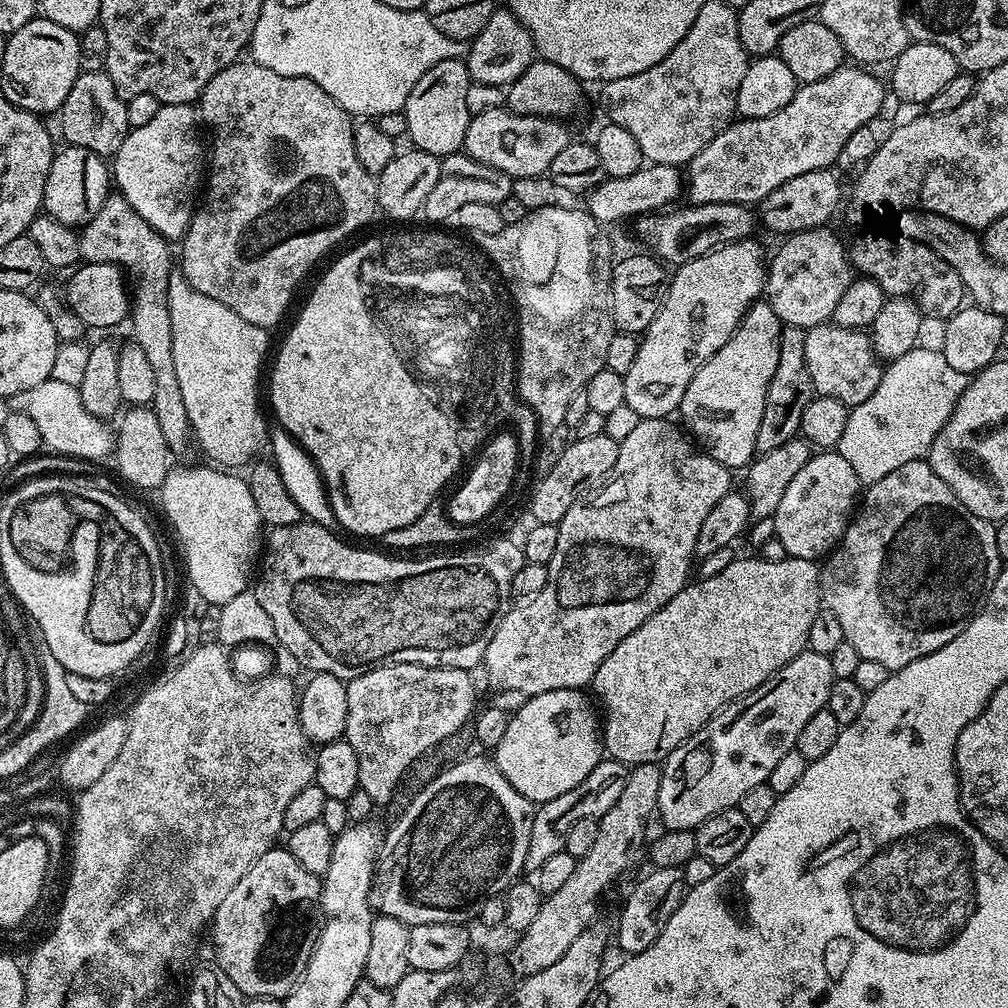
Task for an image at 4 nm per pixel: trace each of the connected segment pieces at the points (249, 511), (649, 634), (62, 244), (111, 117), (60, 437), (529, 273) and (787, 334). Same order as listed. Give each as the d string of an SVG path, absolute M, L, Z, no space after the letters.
M216 466L207 467L173 467L158 495L178 544L180 539L182 564L188 567L187 583L189 580L196 587L208 606L223 606L230 598L249 591L262 552L262 525L247 479L239 480L239 475Z
M789 556L782 562L766 562L759 558L753 558L753 560L734 558L730 562L730 566L726 566L726 570L722 570L722 574L714 574L714 578L705 580L696 578L685 584L683 590L674 594L674 598L670 598L670 602L666 602L666 606L662 606L653 616L646 618L646 622L642 622L642 626L638 626L638 630L634 630L634 634L626 634L626 638L622 638L622 642L618 642L618 646L614 646L610 658L606 658L606 662L602 662L602 666L598 666L598 670L594 674L590 688L591 691L596 691L595 699L598 704L598 699L600 699L603 751L611 759L629 766L660 764L667 760L668 755L682 741L689 740L700 727L712 719L717 712L721 712L727 704L734 703L738 698L750 694L750 690L762 686L762 682L766 682L766 678L770 678L775 672L782 670L782 666L786 666L786 662L790 662L797 654L805 651L810 638L810 625L814 623L820 607L822 607L820 568L811 560L793 556Z
M119 194L108 195L102 210L98 210L92 221L79 229L80 240L72 232L75 231L62 230L61 225L55 222L48 222L45 228L40 222L34 222L26 234L38 242L49 269L71 269L81 261L90 264L106 262L117 264L130 273L130 325L136 331L134 343L142 346L154 370L154 398L150 407L158 418L169 453L176 458L186 455L194 448L194 433L186 414L186 401L182 399L182 386L178 386L178 370L174 370L174 344L168 309L168 279L174 274L174 252L168 249L171 248L169 241L144 219L138 218L138 210L134 210L134 206Z
M103 70L81 71L74 86L70 86L70 94L66 94L66 102L62 102L58 119L59 135L64 136L65 145L90 150L105 158L115 156L118 146L122 146L130 131L126 122L126 101L118 98L114 82L110 82L108 73Z
M50 379L46 382L41 382L39 386L33 386L30 390L22 390L22 394L14 394L7 397L6 404L9 404L7 407L11 411L27 414L36 423L38 431L42 433L44 448L51 450L53 453L89 462L100 462L103 456L111 457L113 455L113 429L108 429L109 425L105 421L101 420L99 416L93 416L90 410L86 410L86 406L82 406L79 388L66 386L66 382L58 382L57 380Z
M546 206L542 210L534 210L528 212L522 222L514 222L506 224L502 230L498 230L498 234L482 234L475 237L474 244L481 253L492 259L494 267L500 271L499 279L508 283L508 288L512 291L510 295L511 303L514 305L515 311L518 313L518 367L516 369L516 392L519 399L536 415L536 424L541 428L541 433L547 433L557 429L558 426L564 424L566 418L566 410L570 406L574 394L583 392L587 388L590 378L594 378L594 374L598 374L603 370L606 362L606 349L610 346L610 338L614 334L614 325L612 323L612 306L610 297L612 294L612 265L614 263L614 255L612 256L612 244L608 241L605 229L597 222L595 218L588 213L583 207L563 208L562 206Z
M783 325L780 329L778 366L774 369L774 378L770 378L762 423L758 426L757 453L775 450L782 446L782 442L790 442L800 436L802 410L806 410L813 395L810 374L806 370L806 331L798 326Z

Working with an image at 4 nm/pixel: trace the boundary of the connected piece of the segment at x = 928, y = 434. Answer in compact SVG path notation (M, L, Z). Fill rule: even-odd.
M917 346L902 354L902 358L887 361L878 390L848 413L838 451L850 462L861 485L886 478L886 474L898 470L898 466L906 466L906 462L925 459L934 438L946 426L958 398L966 390L970 377L953 370L943 352L924 347Z

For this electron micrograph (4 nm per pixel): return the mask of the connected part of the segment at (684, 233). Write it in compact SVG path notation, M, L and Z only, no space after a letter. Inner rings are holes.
M691 203L687 206L688 208L680 207L673 207L665 214L645 214L635 221L637 234L653 248L649 249L668 266L685 264L702 254L721 248L723 244L747 240L753 235L752 227L757 227L758 224L753 209L747 204Z

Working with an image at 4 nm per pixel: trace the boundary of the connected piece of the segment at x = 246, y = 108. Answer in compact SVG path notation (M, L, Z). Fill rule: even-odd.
M237 62L226 66L210 82L206 82L206 90L202 90L198 101L198 116L203 127L212 131L212 144L210 140L210 171L206 176L206 187L202 192L202 199L192 213L192 221L186 234L179 241L178 268L190 286L206 298L214 298L222 302L222 306L230 306L238 318L246 318L259 328L275 329L274 326L284 316L288 303L292 300L292 291L300 284L300 279L331 250L335 244L340 244L351 232L356 232L372 215L377 215L376 180L358 162L358 154L354 154L354 127L349 113L318 82L301 76L287 76L274 74L274 70L266 70L266 66L255 62Z

